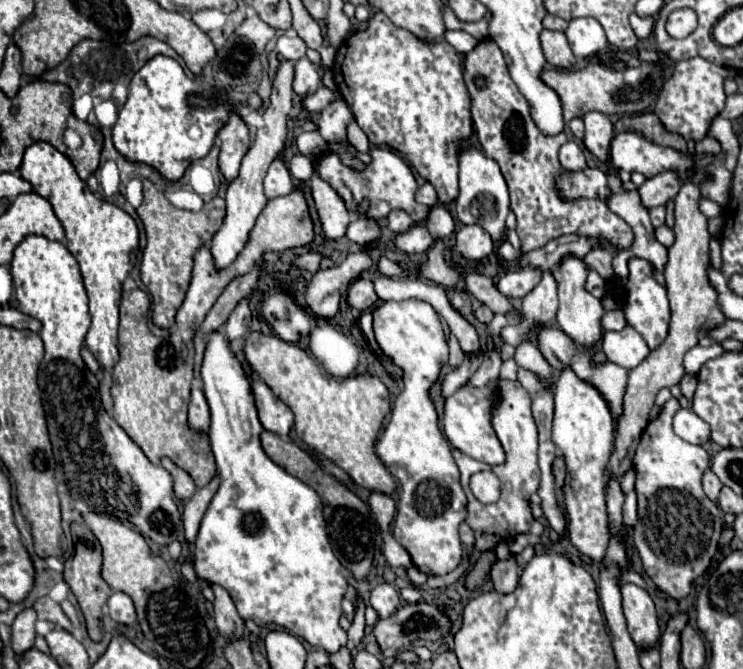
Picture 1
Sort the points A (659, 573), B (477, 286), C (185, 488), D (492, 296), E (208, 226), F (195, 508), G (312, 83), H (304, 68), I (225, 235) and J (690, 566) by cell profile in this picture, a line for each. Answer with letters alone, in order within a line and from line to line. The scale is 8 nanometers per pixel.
A J
B D
C
E
F
G H
I

